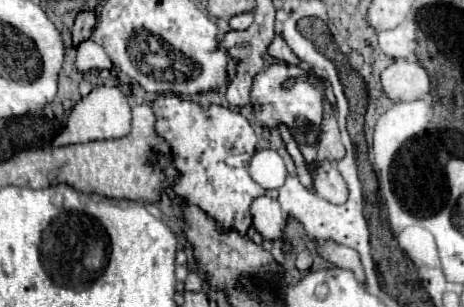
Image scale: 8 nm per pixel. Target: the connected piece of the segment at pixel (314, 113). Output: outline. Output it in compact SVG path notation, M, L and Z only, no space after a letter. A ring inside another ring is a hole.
M278 63L278 65L270 65L264 71L260 71L254 79L254 87L252 87L252 103L256 105L256 119L260 125L264 127L278 127L280 123L286 123L296 141L304 141L304 143L314 143L314 139L318 139L318 135L314 135L314 131L308 131L306 135L298 133L296 127L302 127L306 123L314 123L318 125L322 119L322 111L324 111L324 89L320 87L320 83L310 77L302 67L298 65L286 65L286 63ZM290 75L294 75L294 79L298 79L298 83L294 83L294 87L290 87L290 91L286 91L282 87L282 83L286 79L290 79Z

